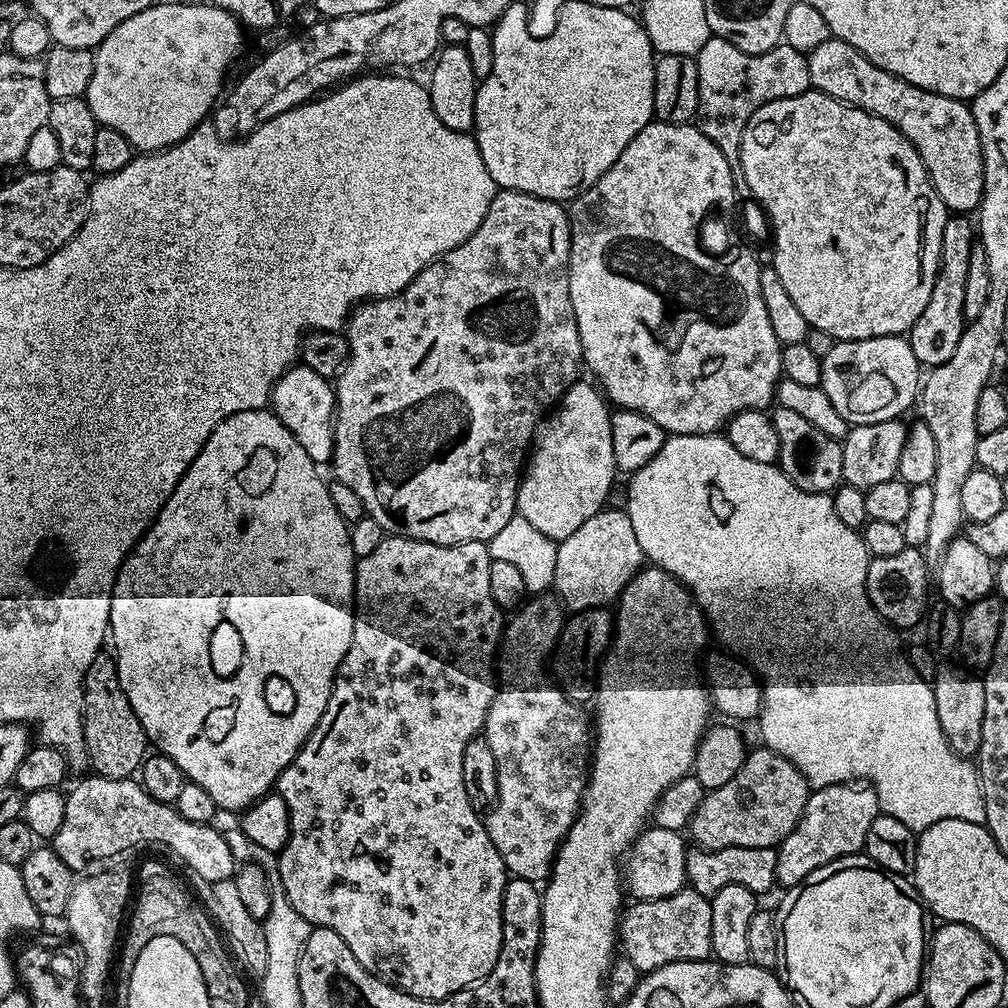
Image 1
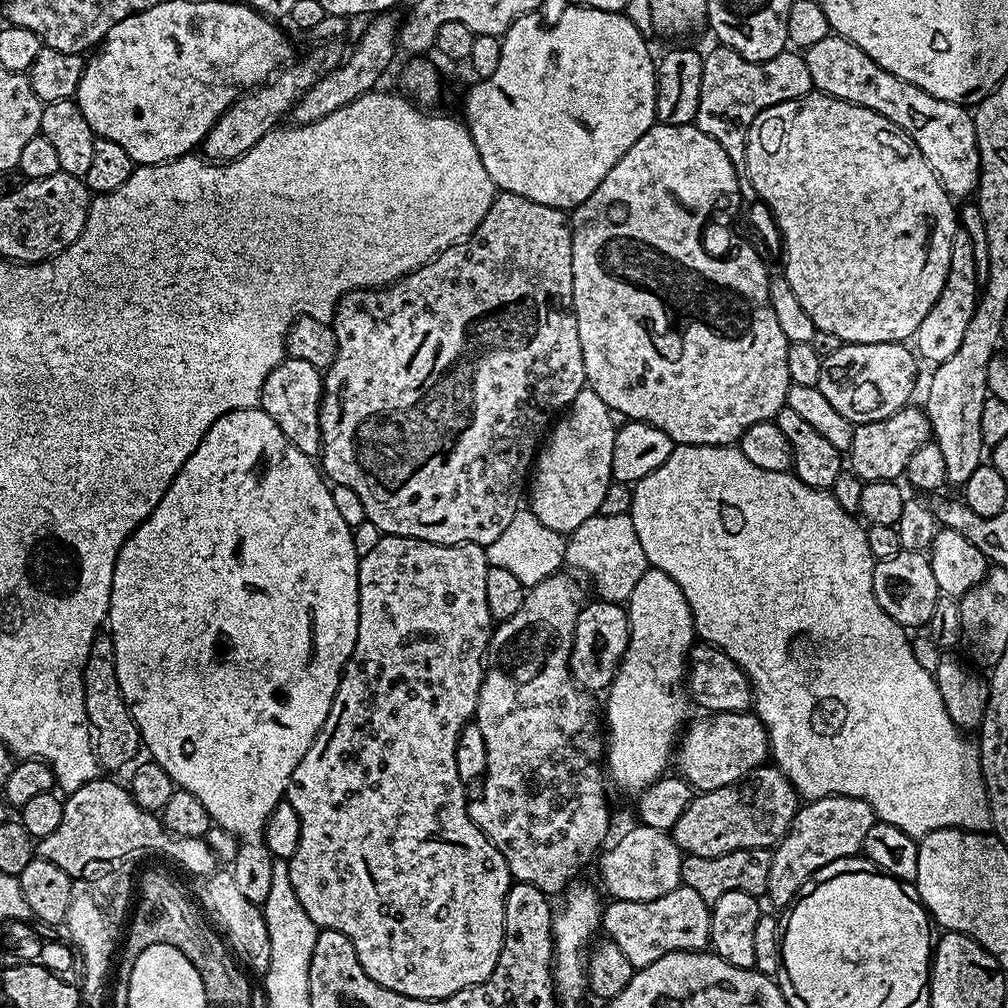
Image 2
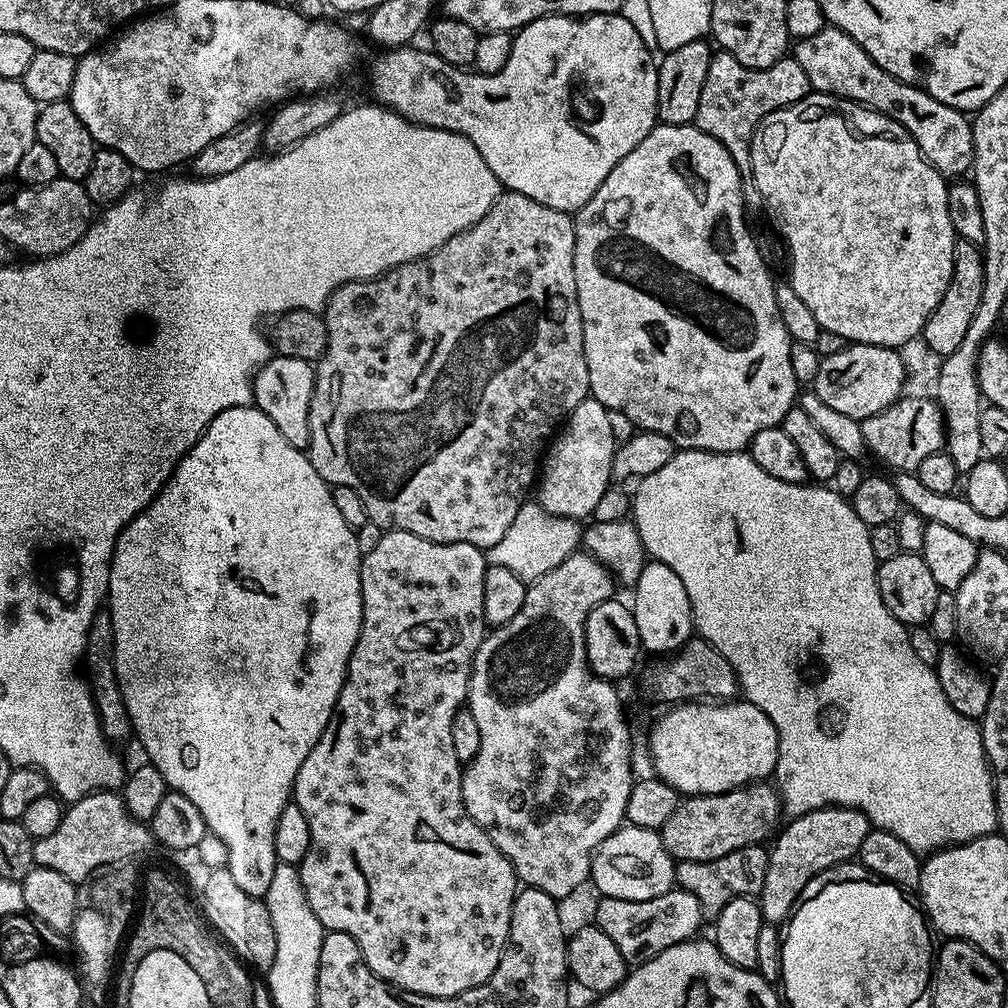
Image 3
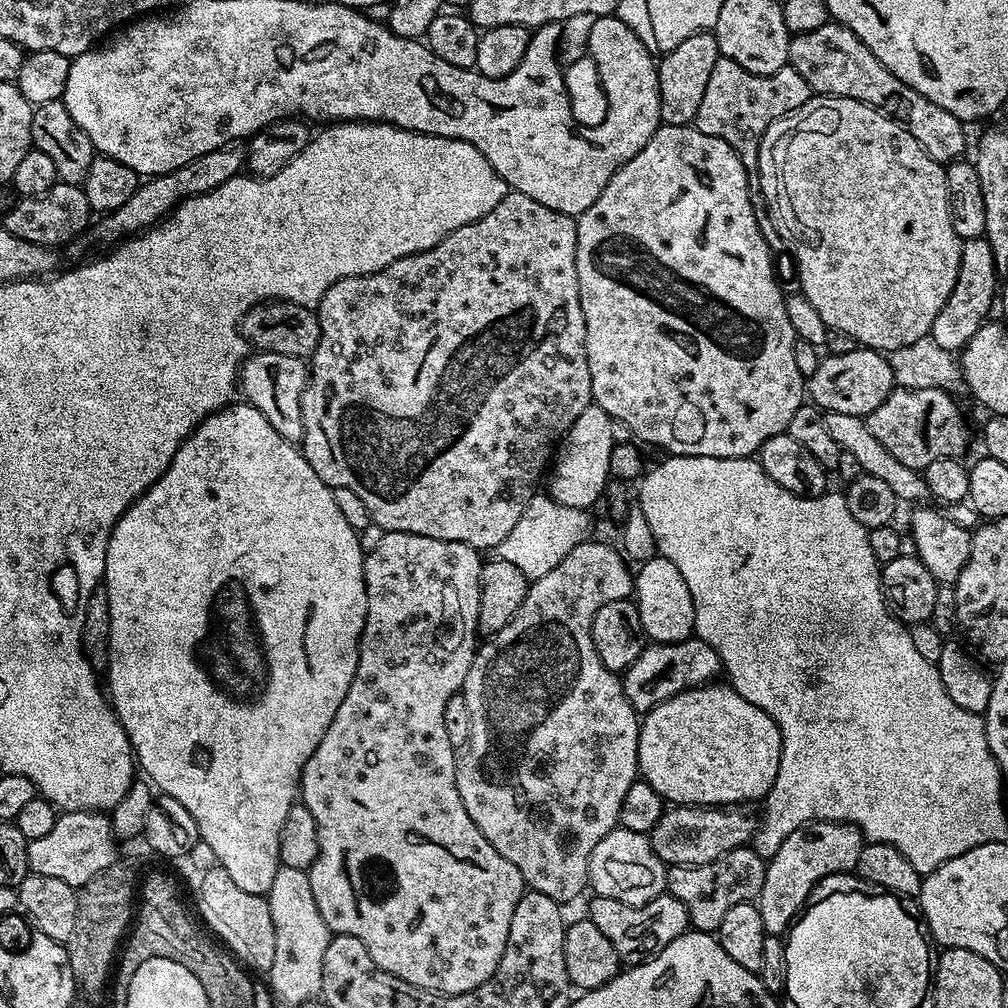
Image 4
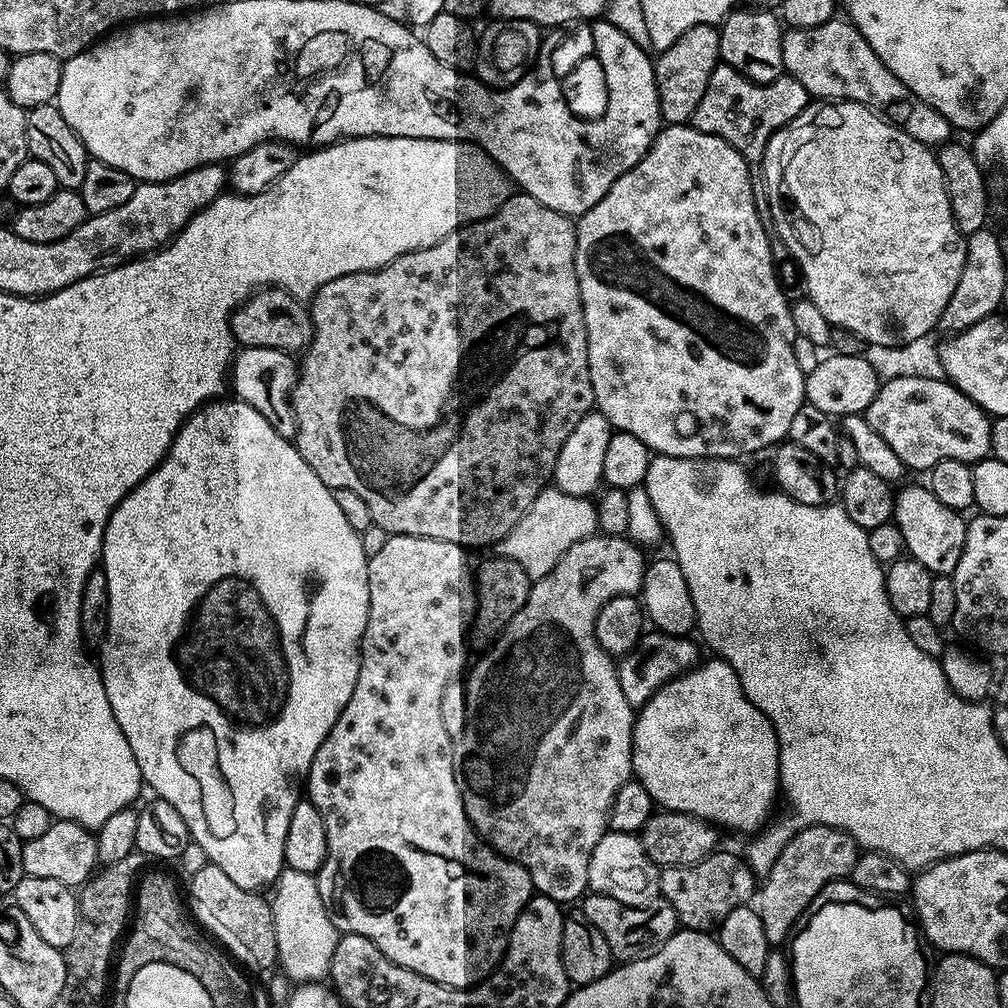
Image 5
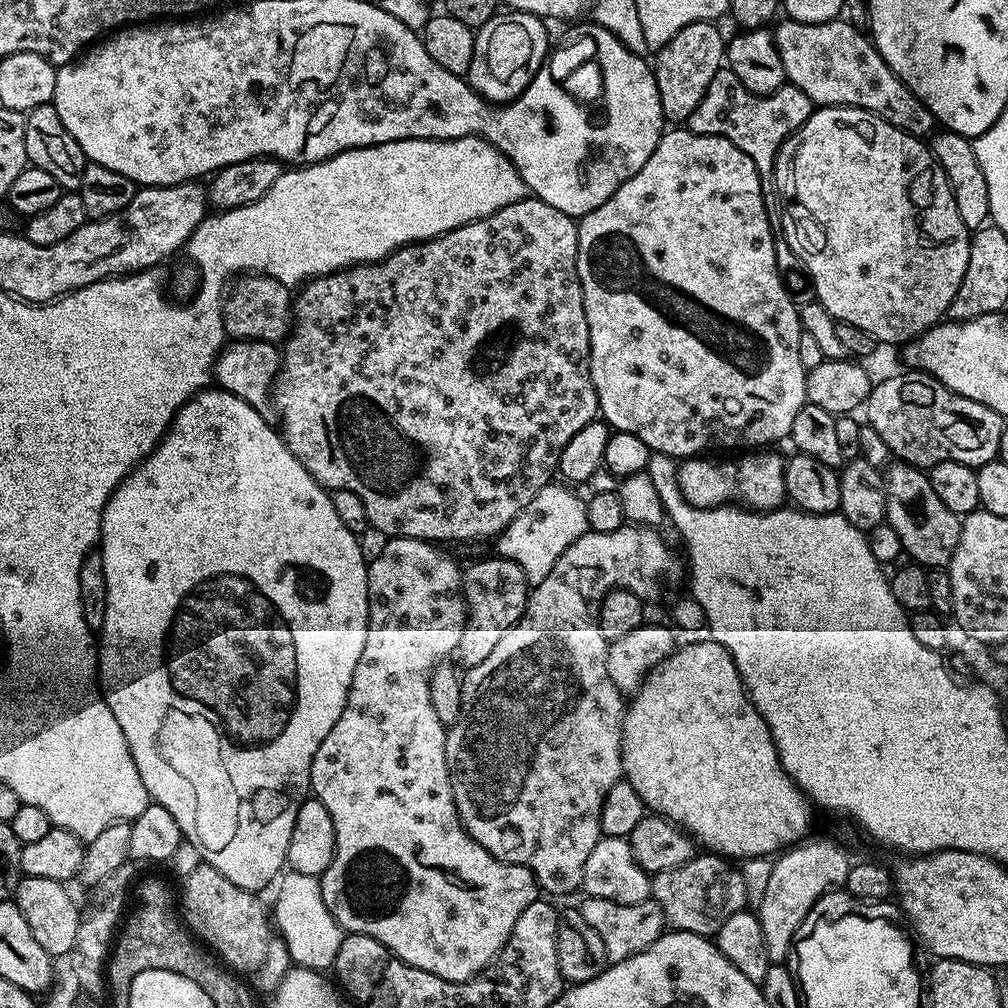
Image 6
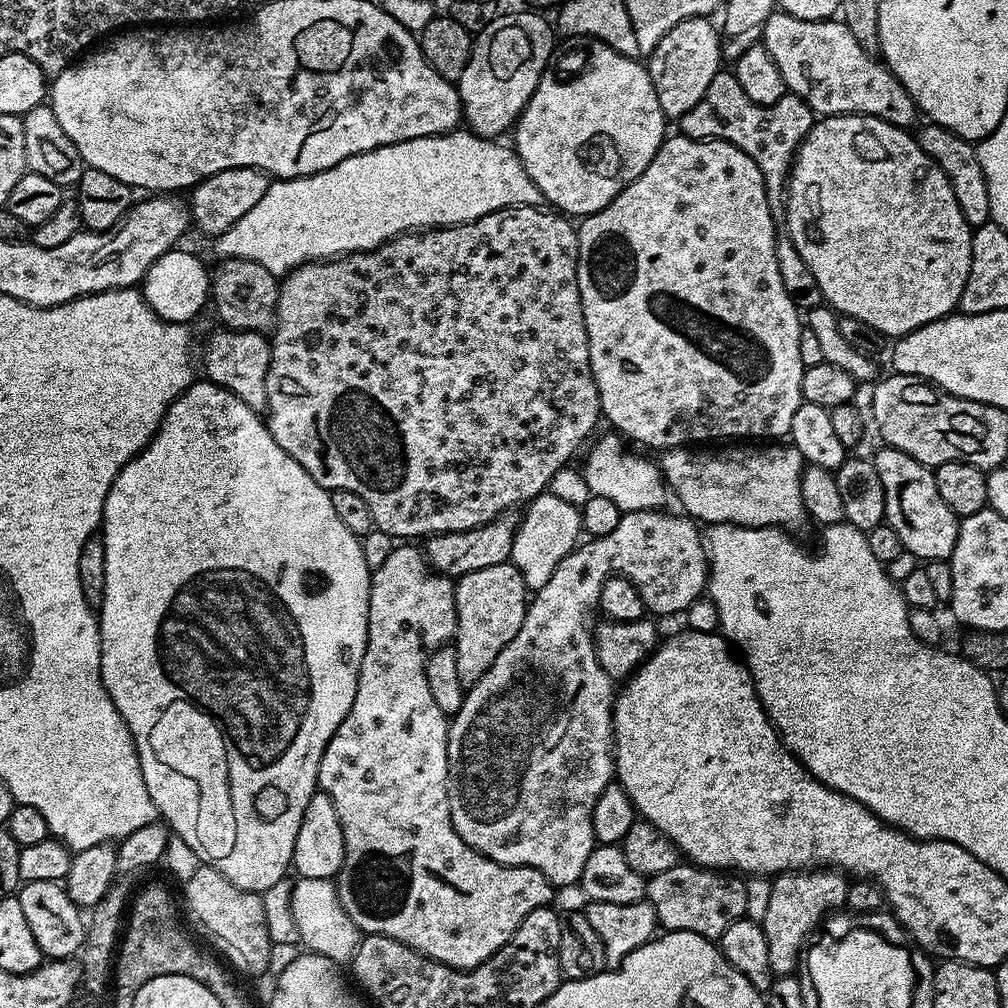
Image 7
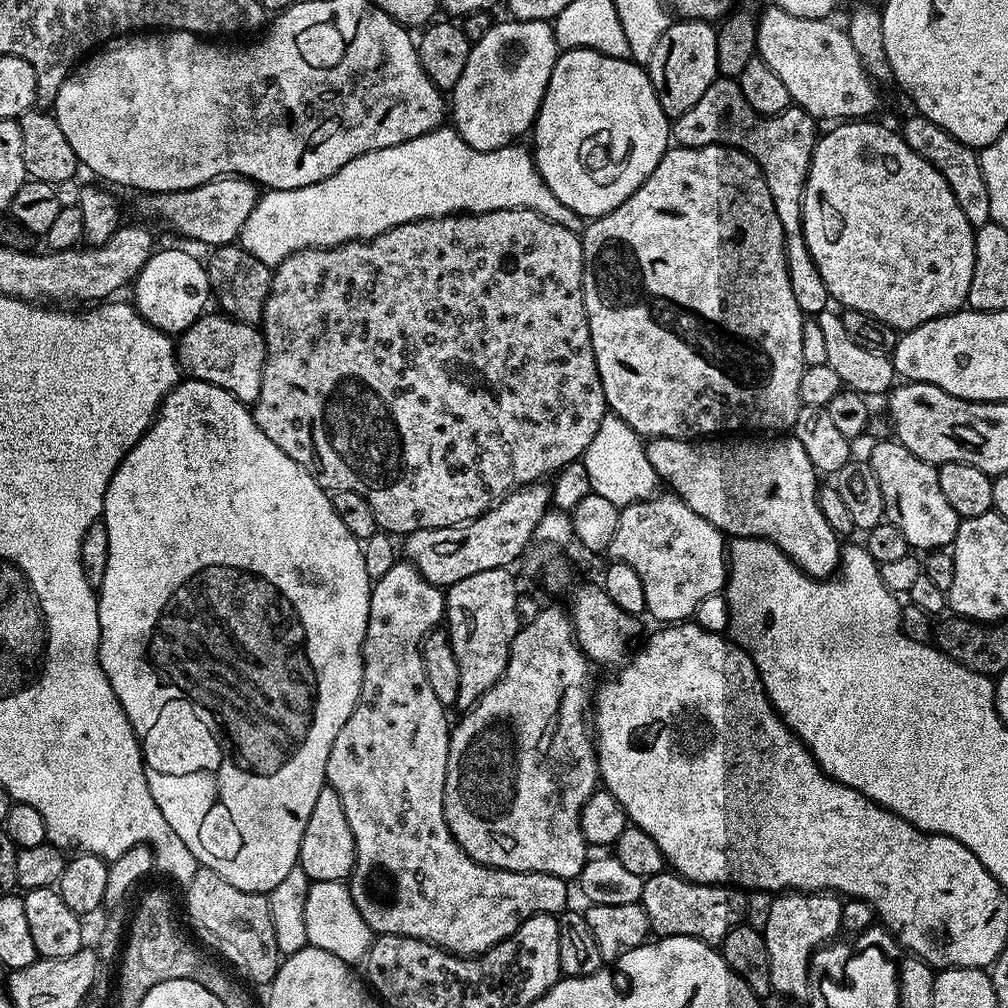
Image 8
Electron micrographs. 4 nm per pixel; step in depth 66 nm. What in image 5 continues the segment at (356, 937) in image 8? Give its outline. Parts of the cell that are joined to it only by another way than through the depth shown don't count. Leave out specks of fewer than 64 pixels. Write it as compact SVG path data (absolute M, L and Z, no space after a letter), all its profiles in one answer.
M285 867L275 885L276 900L272 904L276 958L281 968L297 985L315 984L328 976L330 962L334 958L334 946L338 946L341 933L337 932L322 898L318 894L315 875L311 872Z

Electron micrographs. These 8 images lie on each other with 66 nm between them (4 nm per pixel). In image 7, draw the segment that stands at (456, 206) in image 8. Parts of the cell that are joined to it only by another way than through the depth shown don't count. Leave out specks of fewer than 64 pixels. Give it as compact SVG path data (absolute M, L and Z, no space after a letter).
M453 130L447 133L446 138L429 138L426 140L407 140L402 144L387 144L381 148L370 150L366 154L358 154L338 162L330 170L322 170L313 176L303 176L293 180L273 179L269 183L266 194L256 206L251 207L230 230L226 230L221 236L215 237L217 257L220 258L246 258L266 266L266 270L277 274L287 274L293 272L298 266L314 260L330 260L337 256L343 256L349 252L371 252L380 244L385 244L388 240L393 240L401 232L411 232L413 230L423 230L425 228L442 228L450 224L465 224L469 220L477 220L486 214L496 212L500 208L513 208L521 204L531 204L540 206L545 203L544 196L534 186L530 174L526 174L526 166L522 166L520 157L517 156L515 147L498 144L495 139L484 139L476 135L471 130Z

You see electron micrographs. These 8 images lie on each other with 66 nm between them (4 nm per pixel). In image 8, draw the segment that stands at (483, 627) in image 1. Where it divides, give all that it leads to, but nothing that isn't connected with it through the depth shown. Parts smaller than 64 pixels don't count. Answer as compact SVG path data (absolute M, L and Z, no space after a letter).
M397 562L394 566L390 566L390 570L386 570L386 574L382 574L382 578L374 581L370 594L368 625L364 635L364 669L362 670L362 686L358 694L358 702L354 706L350 718L346 718L346 726L342 726L342 730L338 730L338 738L334 738L334 746L330 746L330 758L326 758L324 779L327 787L334 789L338 794L338 798L342 802L342 810L346 810L346 822L350 822L350 834L354 834L356 857L352 875L348 877L346 883L354 898L354 906L358 906L358 914L362 914L362 918L366 918L373 933L409 936L436 944L444 951L454 952L458 956L479 956L487 948L494 947L510 934L514 934L514 930L518 930L518 926L526 918L538 914L559 914L565 911L569 907L568 888L570 888L570 884L567 880L545 872L507 872L501 868L488 868L485 864L474 862L474 858L470 858L464 853L450 834L448 823L444 817L444 787L446 786L450 720L448 724L448 716L444 713L447 712L446 705L438 702L430 682L426 682L424 659L420 653L424 637L432 629L441 627L442 621L445 619L444 598L445 593L442 591L441 585L424 580L418 569L407 562Z

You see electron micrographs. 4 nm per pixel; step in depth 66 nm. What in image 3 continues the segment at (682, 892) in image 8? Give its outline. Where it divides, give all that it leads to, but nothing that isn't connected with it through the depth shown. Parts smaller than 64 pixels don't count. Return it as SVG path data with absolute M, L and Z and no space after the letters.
M751 844L742 850L734 850L730 854L722 854L722 858L714 858L710 862L679 861L676 865L675 887L686 890L698 902L704 920L715 921L718 914L734 898L743 896L759 897L762 886L766 882L766 866L768 865L767 847Z

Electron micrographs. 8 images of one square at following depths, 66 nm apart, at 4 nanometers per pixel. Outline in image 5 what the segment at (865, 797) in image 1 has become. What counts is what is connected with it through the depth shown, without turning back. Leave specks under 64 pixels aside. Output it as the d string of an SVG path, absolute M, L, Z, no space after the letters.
M809 824L788 837L786 850L778 854L770 874L763 877L758 888L758 911L769 945L780 946L793 935L810 902L827 884L851 877L857 855L855 838L840 828Z

